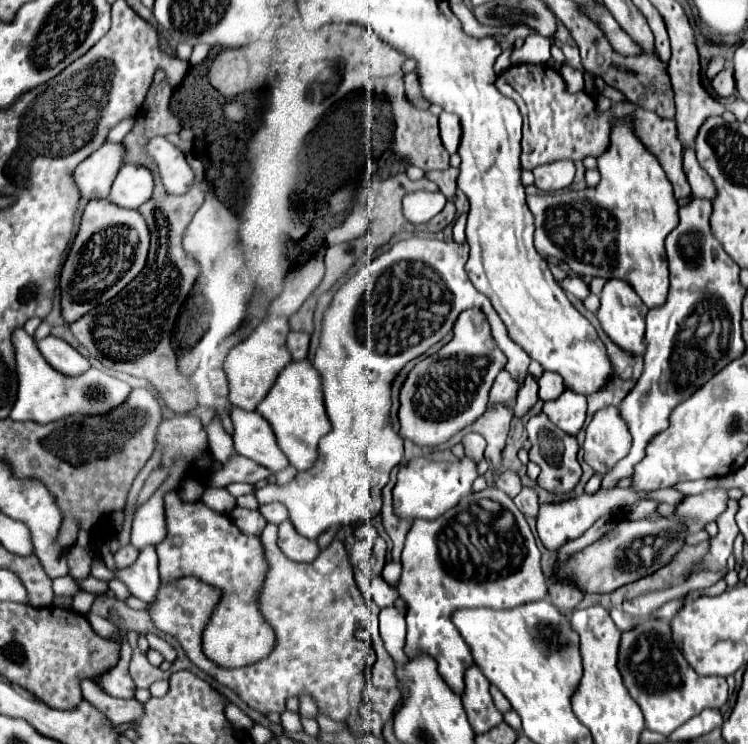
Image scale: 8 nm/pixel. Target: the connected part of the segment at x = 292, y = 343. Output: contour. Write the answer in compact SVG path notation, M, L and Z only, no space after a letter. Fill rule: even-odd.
M290 332L288 334L288 350L294 360L304 360L308 356L310 334L308 332Z

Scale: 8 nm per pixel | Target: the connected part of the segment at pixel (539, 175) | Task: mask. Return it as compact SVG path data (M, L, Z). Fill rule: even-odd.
M558 160L558 162L552 162L552 164L544 164L544 166L538 166L532 170L534 174L534 186L542 192L556 192L556 190L562 190L566 186L572 184L574 180L574 164L568 162L568 160Z

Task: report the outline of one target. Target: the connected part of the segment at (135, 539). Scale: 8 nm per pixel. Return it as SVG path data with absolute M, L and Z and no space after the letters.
M152 496L142 504L132 522L132 546L140 552L146 546L158 546L166 538L164 504L158 496Z

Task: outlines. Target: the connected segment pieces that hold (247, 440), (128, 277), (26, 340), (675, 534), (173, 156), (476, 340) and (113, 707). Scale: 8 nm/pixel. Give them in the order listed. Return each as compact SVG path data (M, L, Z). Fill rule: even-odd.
M238 406L232 408L230 418L234 422L234 446L240 456L246 456L272 472L280 472L288 466L284 452L276 444L276 436L270 424L256 410L248 412Z
M90 200L60 278L62 316L66 324L72 324L98 304L114 298L128 282L132 282L146 264L148 244L150 232L138 210L118 208L110 200Z
M16 328L12 332L12 346L14 346L14 358L16 358L16 374L18 374L18 396L16 404L10 412L10 418L16 422L38 422L46 424L64 416L70 416L72 412L86 412L86 414L106 414L114 406L122 404L128 394L130 386L118 378L112 378L98 368L90 368L88 372L80 376L62 376L58 370L54 370L40 350L36 348L36 342L32 336L24 332L24 328Z
M712 488L700 494L684 496L684 502L676 506L672 516L624 520L618 528L608 532L596 544L574 554L566 564L556 566L554 572L558 578L576 580L584 592L592 592L592 594L614 592L616 588L632 584L648 574L654 574L662 566L670 564L674 556L684 548L688 532L704 530L706 524L716 522L718 516L722 514L722 508L726 508L726 500L728 500L726 488Z
M155 137L149 140L147 152L156 160L162 184L170 194L184 194L192 188L194 172L174 144L170 144L165 137Z
M478 308L464 310L458 316L458 320L454 322L452 332L454 332L454 336L448 344L444 344L438 352L426 356L412 368L412 372L408 374L408 378L404 380L402 390L400 390L400 408L398 408L400 432L398 432L398 436L402 440L412 440L416 446L440 446L440 444L448 442L454 434L458 434L460 430L464 430L466 426L476 422L486 410L488 390L490 390L494 378L506 366L506 356L496 346L492 334L490 334L488 320L482 314L482 310L478 310Z
M84 680L82 682L82 696L100 712L104 712L104 716L114 724L114 726L122 726L128 724L130 720L136 720L142 712L142 704L136 698L130 700L120 700L120 698L112 698L100 692L100 688L96 686L94 680Z

